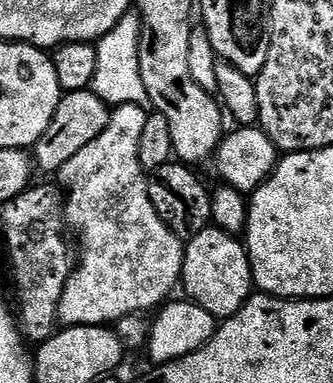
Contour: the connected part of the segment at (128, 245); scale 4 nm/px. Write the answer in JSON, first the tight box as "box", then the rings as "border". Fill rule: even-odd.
{"box":[57,105,184,328],"border":[[[118,105],[118,107],[112,111],[109,126],[105,126],[105,130],[102,134],[97,138],[93,138],[93,142],[89,142],[89,146],[85,146],[85,150],[79,151],[78,154],[73,154],[73,158],[69,158],[69,162],[65,162],[65,166],[60,168],[57,173],[57,179],[60,180],[58,183],[65,189],[65,224],[70,231],[72,228],[72,230],[79,235],[80,245],[78,244],[78,247],[81,249],[81,263],[69,277],[66,286],[64,286],[64,292],[61,294],[58,319],[60,325],[68,328],[76,328],[77,326],[85,326],[86,324],[111,326],[127,316],[147,314],[150,308],[152,308],[152,310],[158,309],[160,305],[172,295],[170,292],[173,291],[174,288],[177,288],[177,285],[180,283],[183,274],[184,241],[180,240],[177,234],[173,234],[169,230],[169,226],[165,226],[165,222],[161,222],[157,210],[153,210],[153,202],[149,198],[149,190],[147,189],[148,173],[143,171],[143,167],[139,161],[141,130],[145,130],[145,122],[147,121],[148,115],[148,109],[144,107],[144,105]]]}

